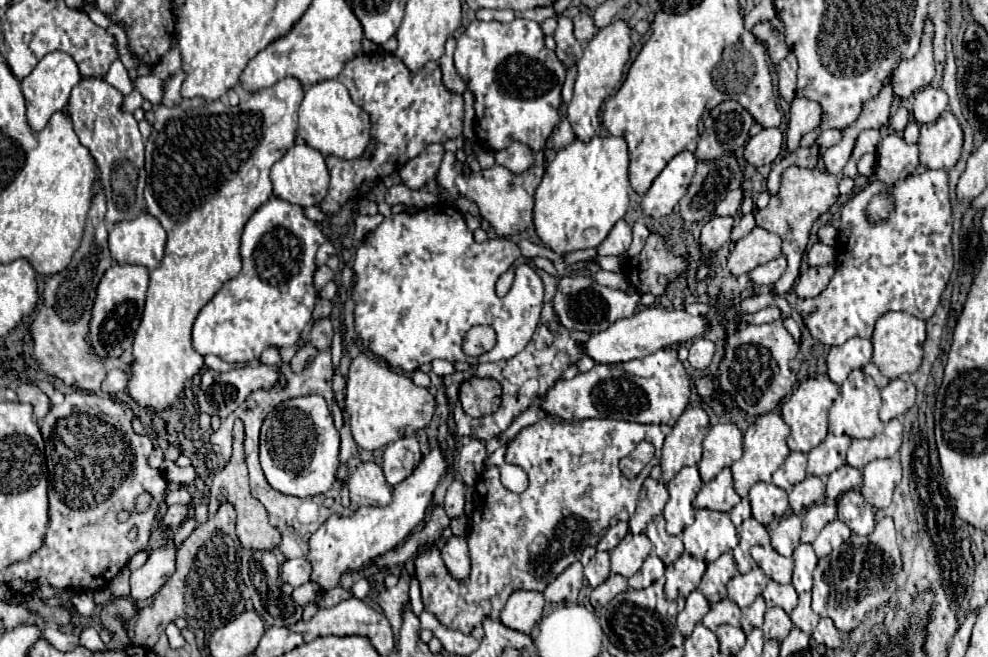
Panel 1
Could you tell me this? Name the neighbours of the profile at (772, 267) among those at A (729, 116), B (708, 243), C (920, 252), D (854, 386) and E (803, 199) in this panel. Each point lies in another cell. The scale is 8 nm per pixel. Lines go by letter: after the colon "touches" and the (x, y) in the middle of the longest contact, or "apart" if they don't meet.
A: apart
B: apart
C: apart
D: apart
E: touches (785, 268)

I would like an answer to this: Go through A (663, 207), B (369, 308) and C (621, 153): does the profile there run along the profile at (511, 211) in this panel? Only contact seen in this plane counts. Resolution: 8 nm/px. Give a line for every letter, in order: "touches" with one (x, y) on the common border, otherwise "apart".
A: apart
B: touches (505, 236)
C: touches (534, 195)

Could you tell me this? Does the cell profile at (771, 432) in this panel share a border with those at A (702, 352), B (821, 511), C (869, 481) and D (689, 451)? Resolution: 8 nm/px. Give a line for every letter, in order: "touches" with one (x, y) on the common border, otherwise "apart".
A: apart
B: apart
C: apart
D: apart

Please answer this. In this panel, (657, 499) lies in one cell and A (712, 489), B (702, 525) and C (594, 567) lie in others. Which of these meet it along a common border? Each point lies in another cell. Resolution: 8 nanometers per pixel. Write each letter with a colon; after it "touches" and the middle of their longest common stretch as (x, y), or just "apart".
A: apart
B: apart
C: apart

